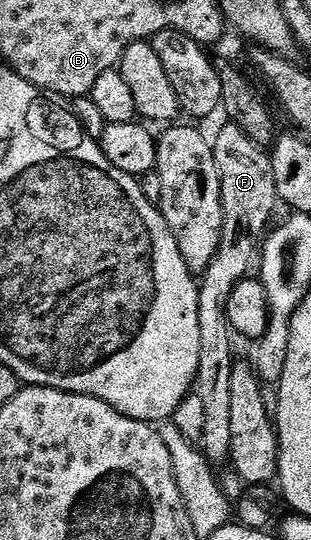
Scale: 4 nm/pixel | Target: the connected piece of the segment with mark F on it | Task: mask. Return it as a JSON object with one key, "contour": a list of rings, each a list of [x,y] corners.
{"contour":[[[230,122],[224,125],[224,128],[213,136],[217,174],[221,178],[223,225],[217,250],[198,281],[197,326],[200,327],[200,357],[197,361],[197,374],[193,385],[193,395],[201,398],[205,409],[205,430],[201,451],[212,466],[226,465],[231,455],[229,450],[230,378],[233,378],[233,366],[237,353],[231,349],[233,333],[230,324],[227,323],[227,299],[235,286],[250,273],[247,271],[250,268],[252,271],[253,261],[272,223],[271,215],[274,214],[275,204],[277,205],[279,200],[270,155],[260,145],[252,142],[249,134],[245,134],[245,130]]]}

